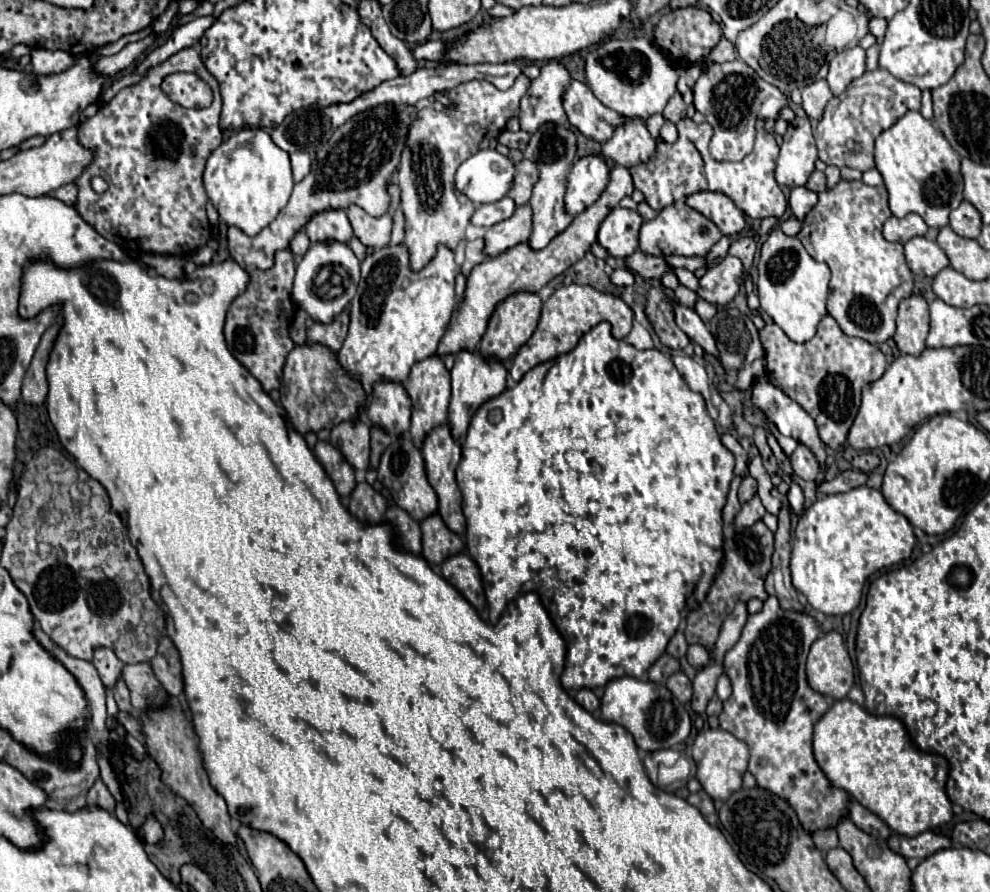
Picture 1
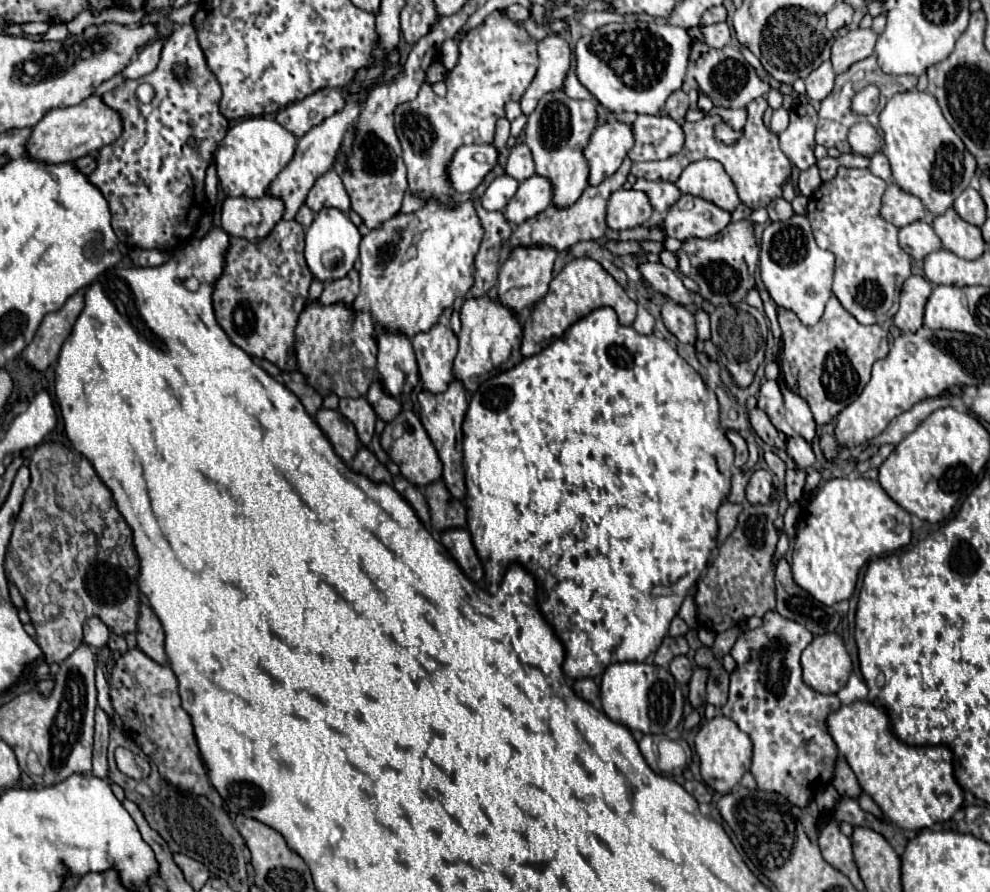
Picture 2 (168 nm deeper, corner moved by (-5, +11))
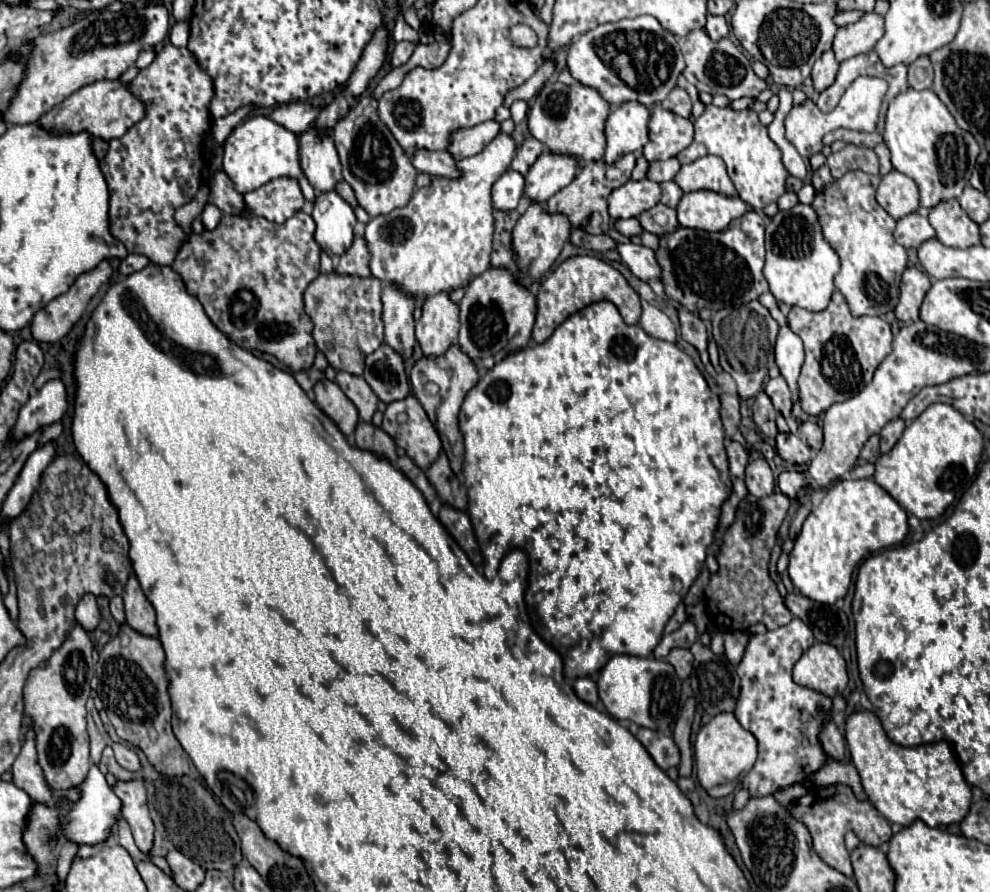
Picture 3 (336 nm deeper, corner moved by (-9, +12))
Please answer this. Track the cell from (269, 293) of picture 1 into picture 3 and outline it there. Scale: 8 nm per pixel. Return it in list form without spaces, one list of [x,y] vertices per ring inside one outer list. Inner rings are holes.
[[[297,212],[283,224],[273,224],[261,216],[223,216],[213,232],[191,234],[179,250],[173,270],[177,270],[191,294],[199,298],[211,322],[227,334],[231,342],[245,350],[259,350],[275,356],[293,372],[305,370],[315,360],[315,342],[311,338],[311,320],[303,310],[303,292],[319,276],[319,246],[313,238],[315,222],[309,214]]]

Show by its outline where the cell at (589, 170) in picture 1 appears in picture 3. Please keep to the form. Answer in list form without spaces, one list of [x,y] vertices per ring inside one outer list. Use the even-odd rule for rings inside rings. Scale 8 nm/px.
[[[627,102],[607,118],[605,124],[605,164],[613,164],[625,154],[637,152],[647,144],[647,122],[649,122],[649,108],[637,102]]]

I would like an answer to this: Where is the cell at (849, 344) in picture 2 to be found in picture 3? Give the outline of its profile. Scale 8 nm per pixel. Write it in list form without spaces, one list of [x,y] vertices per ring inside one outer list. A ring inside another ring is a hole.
[[[839,290],[833,292],[833,298],[823,312],[807,312],[793,306],[787,314],[787,322],[805,346],[805,362],[797,384],[801,406],[811,416],[825,412],[831,404],[857,396],[871,382],[881,360],[891,352],[891,326],[877,316],[851,316]]]

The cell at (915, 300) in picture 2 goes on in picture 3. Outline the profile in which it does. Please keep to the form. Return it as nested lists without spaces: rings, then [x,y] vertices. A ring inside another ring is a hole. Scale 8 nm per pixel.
[[[907,268],[901,278],[901,296],[899,304],[895,306],[897,320],[911,324],[919,320],[919,308],[923,304],[923,296],[927,294],[927,288],[931,288],[931,278],[919,270],[919,268]]]

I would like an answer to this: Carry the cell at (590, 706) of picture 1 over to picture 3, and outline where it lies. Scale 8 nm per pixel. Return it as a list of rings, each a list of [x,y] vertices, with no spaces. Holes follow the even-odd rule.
[[[579,678],[575,682],[575,692],[577,692],[577,696],[583,702],[587,702],[591,706],[595,706],[597,700],[599,700],[599,696],[597,696],[597,684],[591,678]]]

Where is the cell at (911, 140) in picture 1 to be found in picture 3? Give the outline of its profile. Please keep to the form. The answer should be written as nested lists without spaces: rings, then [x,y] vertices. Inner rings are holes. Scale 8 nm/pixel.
[[[905,90],[899,96],[895,96],[889,104],[887,116],[885,116],[885,132],[883,140],[891,152],[891,164],[895,170],[907,174],[915,180],[921,192],[921,206],[935,208],[935,204],[951,198],[959,198],[963,188],[969,184],[967,180],[967,142],[965,132],[955,124],[955,118],[947,110],[947,106],[939,100],[939,96],[933,90]]]

